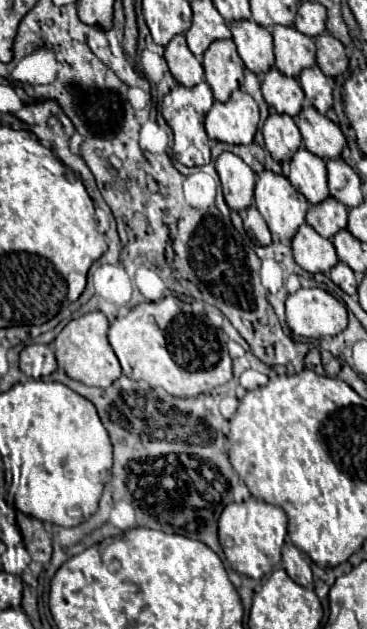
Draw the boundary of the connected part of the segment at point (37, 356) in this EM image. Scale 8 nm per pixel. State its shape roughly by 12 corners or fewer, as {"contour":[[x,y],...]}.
{"contour":[[29,344],[21,352],[27,376],[45,378],[57,370],[47,344]]}

